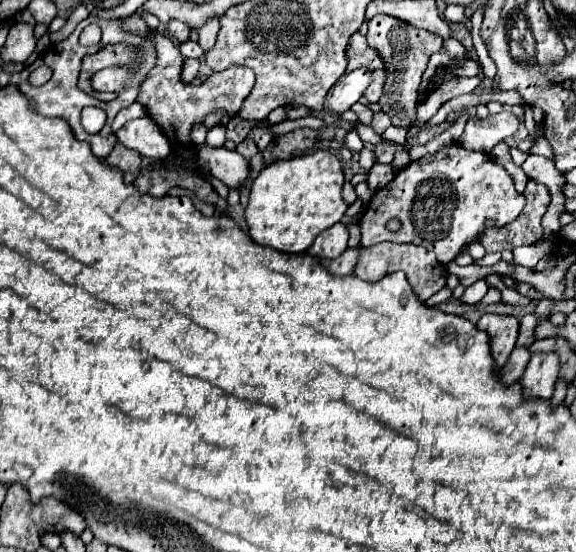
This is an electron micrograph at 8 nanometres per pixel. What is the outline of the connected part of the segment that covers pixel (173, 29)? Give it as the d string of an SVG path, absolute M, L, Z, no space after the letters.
M170 20L168 22L168 34L170 34L170 38L176 38L178 42L186 42L190 28L188 28L188 24L184 24L180 20Z

